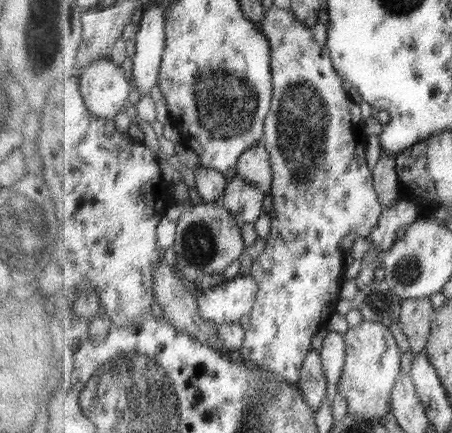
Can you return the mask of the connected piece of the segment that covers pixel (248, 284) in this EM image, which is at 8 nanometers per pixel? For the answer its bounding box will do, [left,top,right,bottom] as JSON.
[197,274,259,327]

